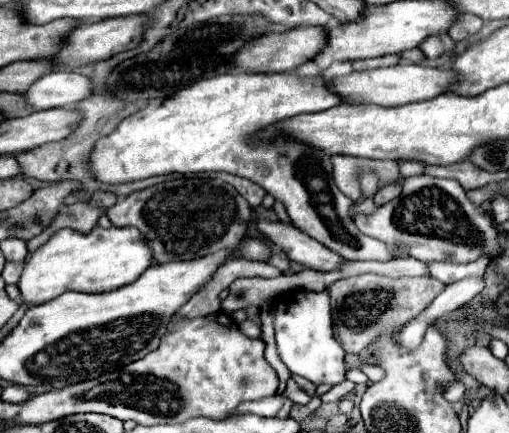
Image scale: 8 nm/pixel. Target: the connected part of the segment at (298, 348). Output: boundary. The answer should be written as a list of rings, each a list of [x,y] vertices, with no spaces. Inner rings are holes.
[[[291,290],[277,298],[275,306],[275,340],[283,364],[291,374],[299,374],[313,384],[335,386],[345,380],[345,350],[333,338],[329,294],[311,290]]]

